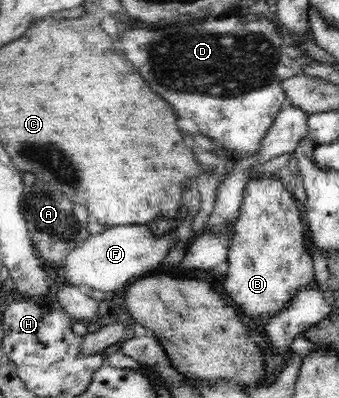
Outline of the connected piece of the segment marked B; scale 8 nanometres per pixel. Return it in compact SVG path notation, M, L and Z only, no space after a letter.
M273 177L253 178L246 181L245 189L234 226L233 241L227 251L228 270L223 287L227 295L251 319L273 318L278 315L302 289L315 282L313 259L307 239L307 227L302 212L283 183Z

